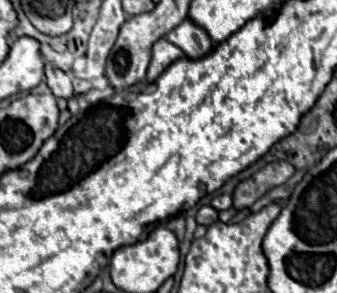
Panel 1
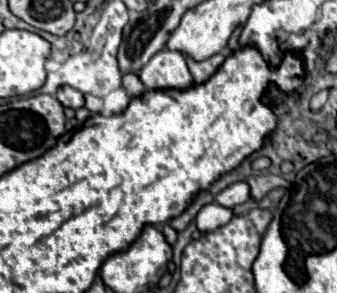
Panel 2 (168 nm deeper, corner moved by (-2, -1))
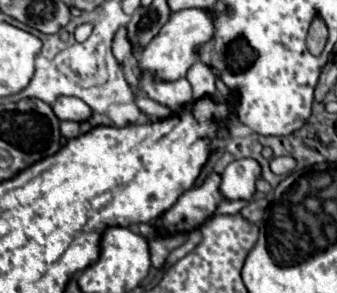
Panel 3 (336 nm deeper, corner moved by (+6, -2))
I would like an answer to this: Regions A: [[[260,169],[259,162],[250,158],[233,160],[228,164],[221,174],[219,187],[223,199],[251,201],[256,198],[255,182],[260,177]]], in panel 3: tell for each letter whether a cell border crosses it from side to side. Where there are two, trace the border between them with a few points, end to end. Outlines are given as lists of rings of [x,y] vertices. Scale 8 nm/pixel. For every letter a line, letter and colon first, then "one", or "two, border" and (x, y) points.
A: one

